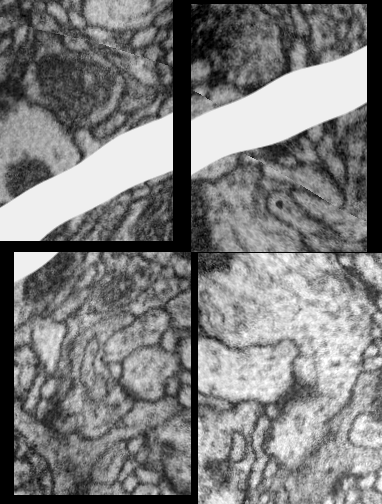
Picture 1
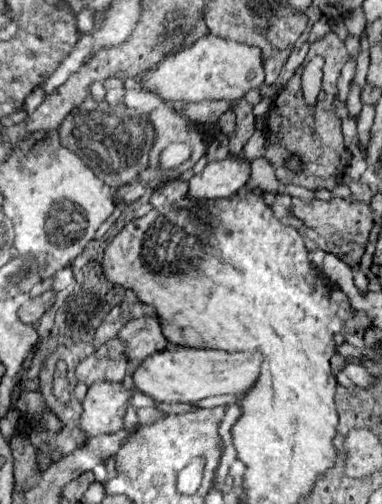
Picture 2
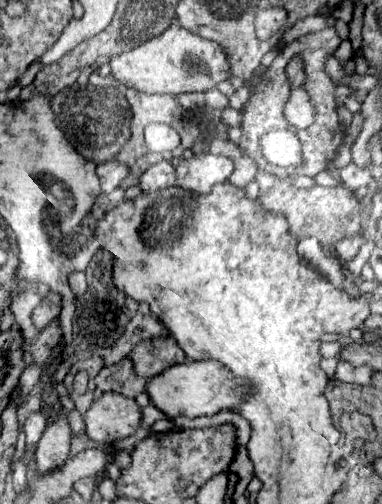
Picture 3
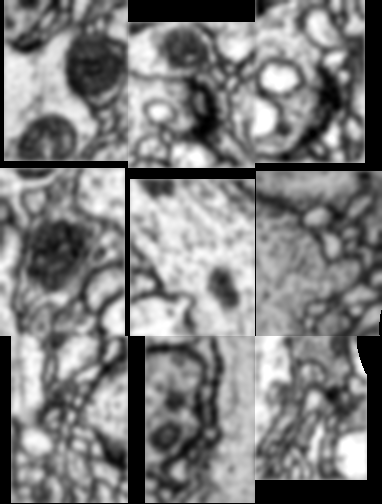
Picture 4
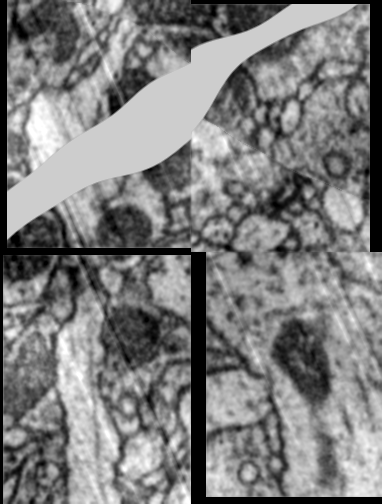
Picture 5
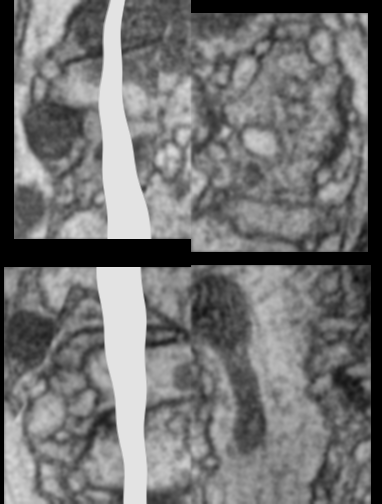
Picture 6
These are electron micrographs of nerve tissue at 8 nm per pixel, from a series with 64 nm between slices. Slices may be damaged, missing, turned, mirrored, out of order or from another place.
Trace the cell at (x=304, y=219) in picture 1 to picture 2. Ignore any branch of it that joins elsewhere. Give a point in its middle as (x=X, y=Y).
(x=282, y=207)

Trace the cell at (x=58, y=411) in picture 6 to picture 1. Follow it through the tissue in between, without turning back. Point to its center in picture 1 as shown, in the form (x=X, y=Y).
(x=143, y=371)

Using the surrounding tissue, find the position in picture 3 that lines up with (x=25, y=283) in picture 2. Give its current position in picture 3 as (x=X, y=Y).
(x=39, y=290)

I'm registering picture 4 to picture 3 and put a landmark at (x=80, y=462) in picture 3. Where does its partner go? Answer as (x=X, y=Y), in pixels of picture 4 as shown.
(x=51, y=396)

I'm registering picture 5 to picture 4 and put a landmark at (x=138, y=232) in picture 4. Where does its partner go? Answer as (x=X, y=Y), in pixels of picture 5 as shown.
(x=218, y=309)

